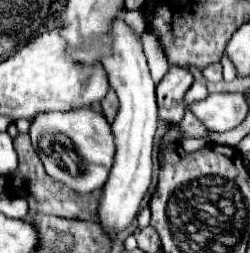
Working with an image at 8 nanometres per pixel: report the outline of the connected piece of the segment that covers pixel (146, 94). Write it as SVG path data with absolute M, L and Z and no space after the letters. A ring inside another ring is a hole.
M119 18L113 24L113 56L103 60L103 68L109 76L111 88L119 96L119 114L113 122L113 134L117 144L115 164L111 168L109 180L103 186L103 194L99 198L97 218L105 236L111 232L119 234L137 218L141 210L141 202L151 186L153 178L153 136L157 130L157 102L155 102L155 84L151 80L147 60L137 36L129 30L129 26Z

